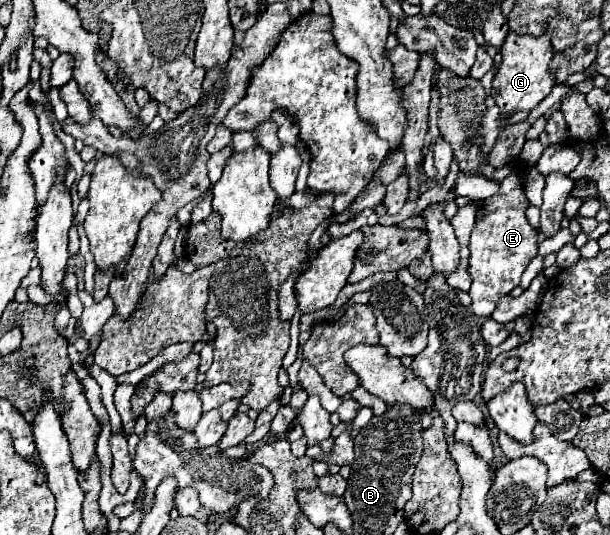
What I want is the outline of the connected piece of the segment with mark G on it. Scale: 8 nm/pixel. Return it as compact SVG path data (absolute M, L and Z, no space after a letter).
M510 31L506 43L502 45L502 65L492 81L492 99L500 107L502 113L518 113L532 111L556 85L554 71L550 69L550 59L554 57L554 49L550 47L550 37L540 35L520 35Z

